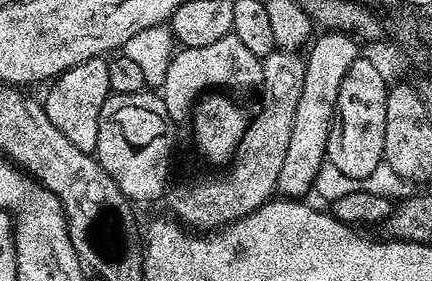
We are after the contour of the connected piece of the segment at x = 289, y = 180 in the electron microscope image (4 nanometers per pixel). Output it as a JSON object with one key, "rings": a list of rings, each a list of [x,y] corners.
{"rings":[[[325,30],[308,45],[309,56],[304,57],[303,95],[299,98],[299,106],[295,106],[295,126],[291,126],[291,143],[287,145],[283,170],[279,170],[277,192],[282,197],[305,198],[313,192],[315,178],[327,160],[327,138],[337,119],[339,86],[343,86],[347,70],[351,70],[353,63],[359,59],[356,43],[358,41],[350,33]]]}

